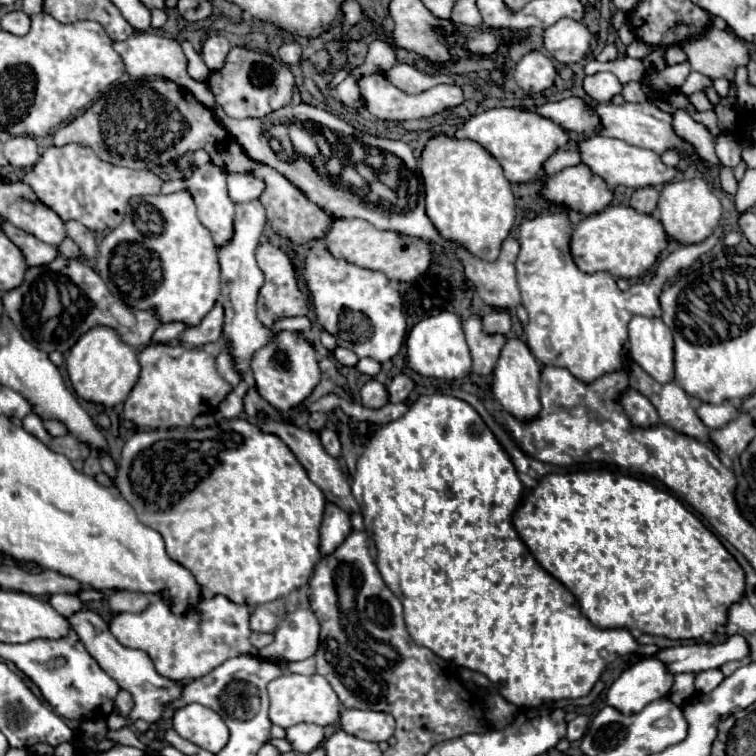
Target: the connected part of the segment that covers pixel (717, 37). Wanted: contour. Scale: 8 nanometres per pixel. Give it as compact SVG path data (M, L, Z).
M709 28L701 38L681 44L695 72L715 80L719 76L733 78L739 66L747 66L749 48L735 34Z

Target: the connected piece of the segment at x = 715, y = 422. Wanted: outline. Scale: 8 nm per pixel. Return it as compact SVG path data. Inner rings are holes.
M729 402L723 404L701 404L701 408L697 410L699 418L703 420L703 424L707 428L721 428L725 426L729 420L733 420L737 416L737 408L731 406Z

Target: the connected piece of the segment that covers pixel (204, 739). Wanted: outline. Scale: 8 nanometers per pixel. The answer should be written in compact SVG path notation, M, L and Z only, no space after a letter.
M187 704L179 708L173 714L173 728L181 738L213 754L221 752L229 742L229 728L223 718L203 704Z

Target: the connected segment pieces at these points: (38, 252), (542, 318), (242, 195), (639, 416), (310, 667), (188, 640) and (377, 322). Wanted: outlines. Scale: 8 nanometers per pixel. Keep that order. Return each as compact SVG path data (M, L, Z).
M5 222L1 228L9 236L9 240L23 252L23 256L27 260L27 266L45 266L45 264L53 262L55 256L59 254L55 246L37 240L35 236L31 236L31 234L19 230L19 228L15 228L9 222Z
M543 210L533 220L521 224L521 252L517 256L517 282L521 288L521 304L529 312L529 324L525 328L527 344L535 358L543 364L565 366L571 374L583 382L619 370L621 350L627 340L627 324L633 316L661 316L659 294L663 284L677 276L681 268L689 268L701 254L709 252L723 236L725 226L719 224L715 232L699 244L685 244L671 252L657 268L655 278L649 284L633 284L627 292L617 288L615 278L609 272L587 274L579 270L571 256L573 224L567 212Z
M229 174L229 196L233 202L249 202L263 194L265 184L253 174Z
M629 388L623 398L623 408L625 408L625 414L629 416L629 420L635 424L635 426L641 426L641 428L649 428L649 426L655 426L659 424L659 414L657 410L653 408L653 404L637 390Z
M303 660L303 662L289 662L289 672L297 672L297 674L315 674L315 660Z
M161 594L147 610L139 614L117 614L109 626L123 646L147 652L161 676L179 682L201 678L233 656L255 656L257 648L249 642L249 612L249 606L235 604L225 596L213 596L201 598L195 608L185 614L173 614L171 598Z
M313 242L313 246L309 248L303 260L303 278L309 286L309 292L313 294L313 306L315 306L317 320L329 334L337 338L339 346L353 350L359 358L369 356L381 364L391 360L401 350L403 340L407 336L407 318L403 314L399 290L393 286L393 282L383 272L371 272L347 260L339 260L331 256L331 252L327 252L327 246L323 242Z

